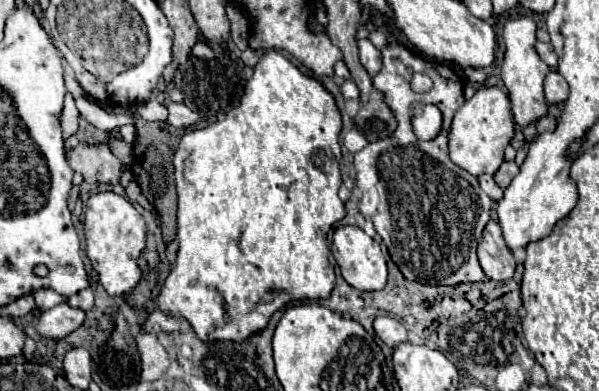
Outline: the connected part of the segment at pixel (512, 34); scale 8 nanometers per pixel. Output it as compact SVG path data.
M522 16L518 20L506 22L504 42L506 42L506 56L504 56L504 64L502 64L502 80L508 88L510 102L512 102L512 120L520 128L526 128L528 124L534 124L538 118L546 116L546 112L548 112L542 84L544 84L544 78L550 72L550 68L540 60L540 56L534 50L536 22L532 18Z

